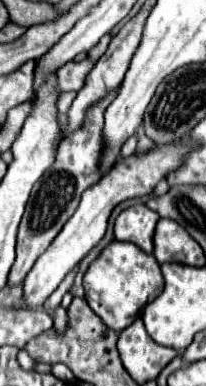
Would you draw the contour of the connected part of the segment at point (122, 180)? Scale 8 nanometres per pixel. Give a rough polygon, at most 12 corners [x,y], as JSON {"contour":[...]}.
{"contour":[[183,139],[119,159],[23,281],[41,311],[63,277],[103,239],[125,199],[151,195]]}

